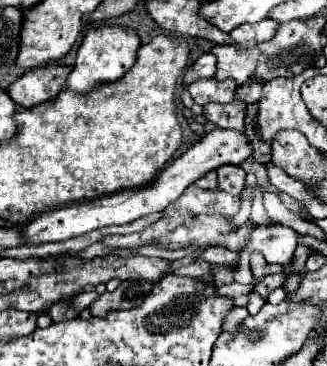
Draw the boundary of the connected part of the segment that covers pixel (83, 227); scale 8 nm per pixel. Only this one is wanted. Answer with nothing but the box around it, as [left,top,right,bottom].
[23,129,253,243]

